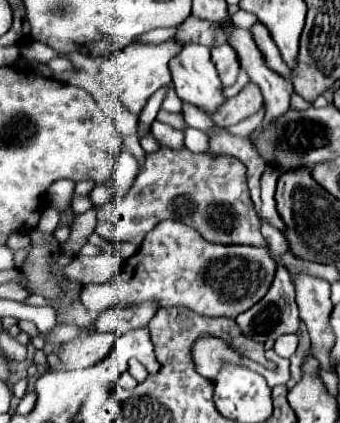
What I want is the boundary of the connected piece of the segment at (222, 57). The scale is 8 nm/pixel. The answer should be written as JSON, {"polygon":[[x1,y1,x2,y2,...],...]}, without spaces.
{"polygon":[[221,44,221,46,215,46,211,50,211,56,213,56,213,62,219,70,219,76,223,80,225,86,233,86,235,80,237,80,237,74,239,74,239,58,237,58,237,52,229,46,229,44]]}

